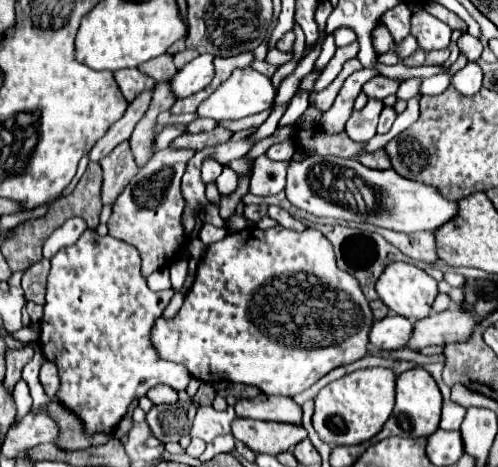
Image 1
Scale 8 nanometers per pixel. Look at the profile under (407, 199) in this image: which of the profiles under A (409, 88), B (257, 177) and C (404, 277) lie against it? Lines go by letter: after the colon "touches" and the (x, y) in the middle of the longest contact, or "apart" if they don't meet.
A: apart
B: touches (285, 175)
C: apart

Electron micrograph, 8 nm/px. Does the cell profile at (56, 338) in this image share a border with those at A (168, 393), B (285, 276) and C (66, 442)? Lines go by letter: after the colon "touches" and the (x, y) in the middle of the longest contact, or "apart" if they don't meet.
A: touches (163, 384)
B: touches (163, 357)
C: touches (81, 420)

